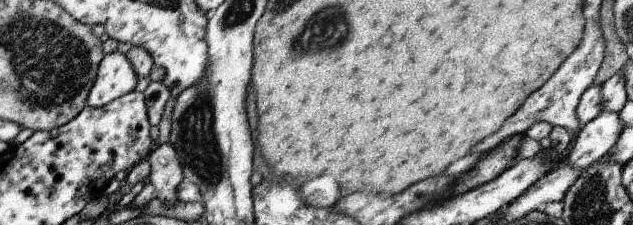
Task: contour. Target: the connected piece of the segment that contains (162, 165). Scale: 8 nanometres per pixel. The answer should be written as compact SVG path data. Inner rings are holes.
M171 143L155 145L148 154L151 166L149 182L156 190L155 196L168 205L177 200L177 185L184 180L182 166Z

